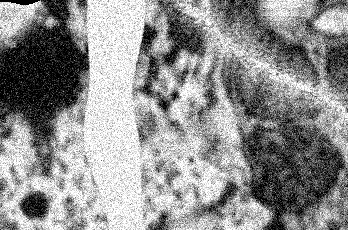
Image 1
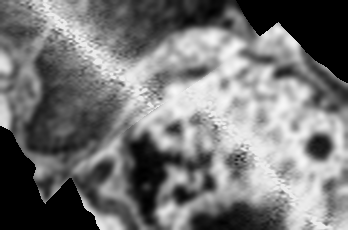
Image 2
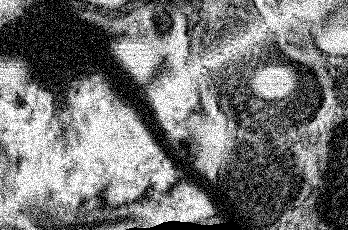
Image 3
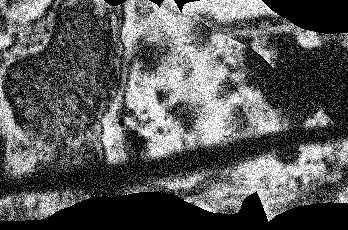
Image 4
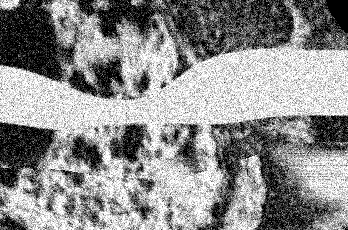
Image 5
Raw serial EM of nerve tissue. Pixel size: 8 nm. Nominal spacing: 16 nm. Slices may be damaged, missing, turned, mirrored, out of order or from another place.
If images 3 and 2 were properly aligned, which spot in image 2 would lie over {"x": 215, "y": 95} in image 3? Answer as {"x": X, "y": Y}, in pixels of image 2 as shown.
{"x": 118, "y": 110}

